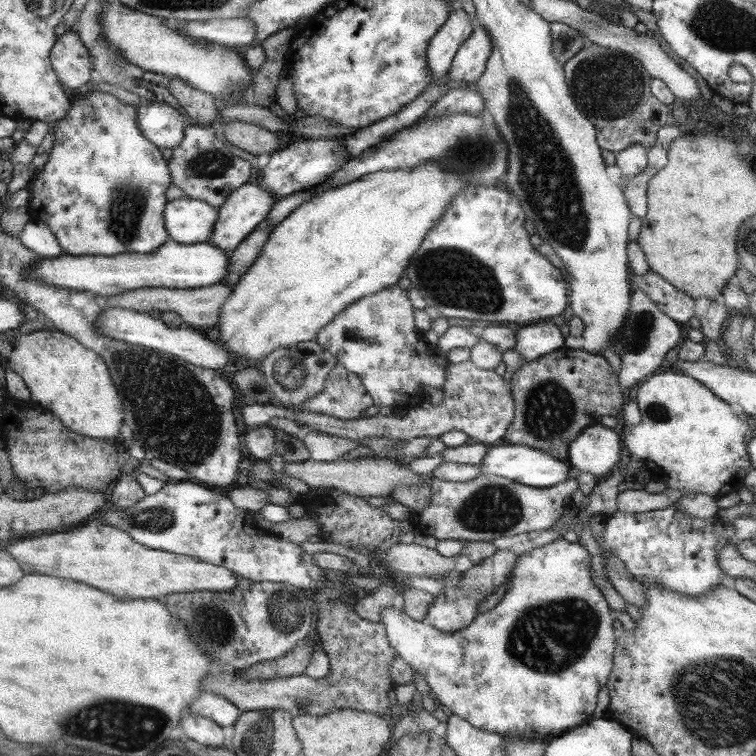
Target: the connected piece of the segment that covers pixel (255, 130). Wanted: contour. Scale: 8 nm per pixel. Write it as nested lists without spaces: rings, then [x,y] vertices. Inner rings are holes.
[[[238,120],[225,126],[224,132],[228,142],[250,154],[260,155],[264,152],[272,154],[283,146],[275,132],[270,132],[261,126]]]

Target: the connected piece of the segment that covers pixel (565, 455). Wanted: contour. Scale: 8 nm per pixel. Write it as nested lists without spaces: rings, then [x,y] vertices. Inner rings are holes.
[[[568,346],[523,364],[512,375],[511,394],[514,416],[504,438],[510,445],[524,445],[548,451],[550,455],[569,462],[574,438],[588,426],[601,423],[602,416],[618,416],[624,396],[618,390],[618,376],[612,374],[602,356]]]

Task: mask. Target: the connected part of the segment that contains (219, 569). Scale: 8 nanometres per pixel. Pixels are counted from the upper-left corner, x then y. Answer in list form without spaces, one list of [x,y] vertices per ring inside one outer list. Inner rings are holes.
[[[94,519],[88,526],[72,532],[32,535],[18,540],[7,548],[12,556],[22,565],[26,574],[45,574],[56,578],[74,579],[76,582],[88,583],[118,599],[159,599],[178,592],[210,590],[210,592],[228,592],[236,586],[238,576],[234,571],[214,563],[202,562],[194,557],[174,554],[170,551],[154,550],[135,541],[126,531],[107,526],[101,519]]]

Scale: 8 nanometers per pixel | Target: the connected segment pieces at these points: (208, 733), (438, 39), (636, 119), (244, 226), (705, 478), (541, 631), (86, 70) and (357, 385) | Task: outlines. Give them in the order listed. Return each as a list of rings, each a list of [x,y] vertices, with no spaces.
[[[186,711],[186,714],[182,715],[182,728],[188,739],[202,746],[214,748],[224,746],[223,728],[212,719],[194,713],[194,711]]]
[[[456,2],[456,9],[433,37],[428,51],[426,62],[432,70],[434,81],[449,74],[449,70],[453,68],[453,58],[469,40],[470,34],[473,34],[473,29],[468,13]]]
[[[590,44],[565,63],[565,81],[570,82],[578,106],[594,118],[594,126],[598,126],[597,143],[604,152],[617,153],[634,144],[648,149],[654,146],[658,130],[668,124],[671,108],[652,94],[652,75],[640,60],[620,50]]]
[[[246,183],[240,188],[234,189],[224,205],[218,209],[218,221],[214,224],[214,231],[209,242],[225,252],[232,252],[238,248],[240,242],[246,238],[258,224],[265,221],[266,214],[270,213],[270,208],[277,202],[276,197],[256,183]]]
[[[675,371],[662,372],[653,374],[639,384],[636,389],[636,400],[638,408],[641,412],[640,424],[624,427],[624,438],[626,448],[630,451],[631,458],[636,458],[644,464],[647,469],[650,469],[654,475],[654,479],[658,481],[664,481],[668,485],[667,490],[686,491],[688,493],[702,493],[710,495],[719,499],[730,492],[737,492],[744,486],[744,476],[746,472],[750,470],[750,460],[748,460],[748,453],[746,452],[746,444],[744,444],[744,436],[746,436],[746,430],[750,428],[748,426],[748,420],[742,420],[738,418],[730,406],[726,404],[725,400],[718,398],[712,391],[704,387],[700,382],[696,382],[694,378],[689,378],[689,375],[682,376],[682,373],[676,373]]]
[[[558,539],[546,546],[532,549],[526,554],[518,556],[516,566],[509,575],[506,585],[500,593],[494,597],[493,603],[479,612],[478,616],[465,629],[458,632],[442,632],[425,620],[418,621],[410,618],[404,610],[399,611],[392,607],[382,609],[382,623],[388,631],[390,642],[393,642],[394,650],[414,669],[424,676],[426,682],[432,689],[432,694],[436,696],[437,704],[440,705],[448,714],[458,715],[476,728],[489,734],[502,734],[512,736],[521,740],[541,740],[550,742],[563,733],[570,731],[578,726],[585,725],[584,720],[594,712],[596,708],[596,696],[602,686],[607,686],[610,674],[614,666],[614,650],[617,646],[618,633],[612,627],[612,618],[608,602],[600,589],[594,584],[593,571],[591,569],[590,554],[586,547],[580,543],[569,542],[565,539]]]
[[[67,30],[53,47],[53,69],[67,89],[84,86],[92,76],[93,63],[77,31]]]
[[[338,363],[328,375],[322,393],[304,401],[299,410],[318,412],[340,420],[356,420],[362,417],[362,410],[374,405],[359,376]]]

